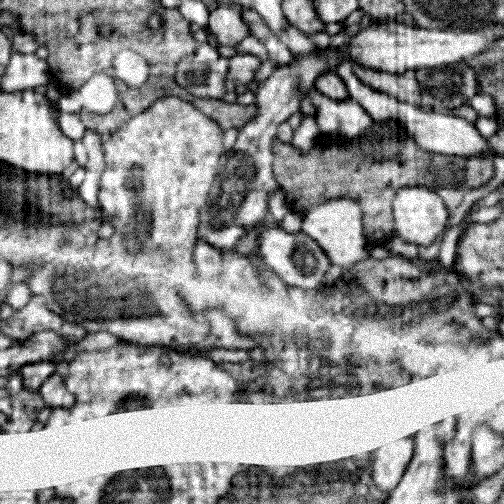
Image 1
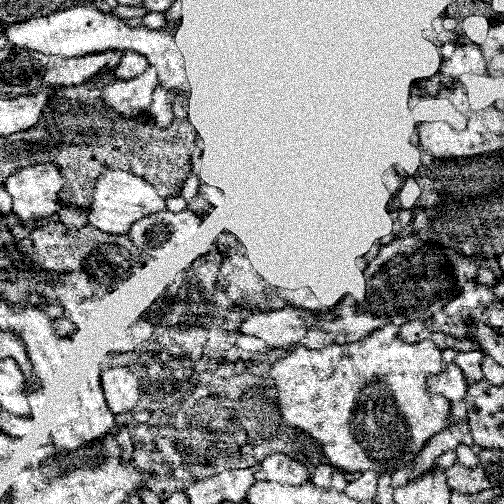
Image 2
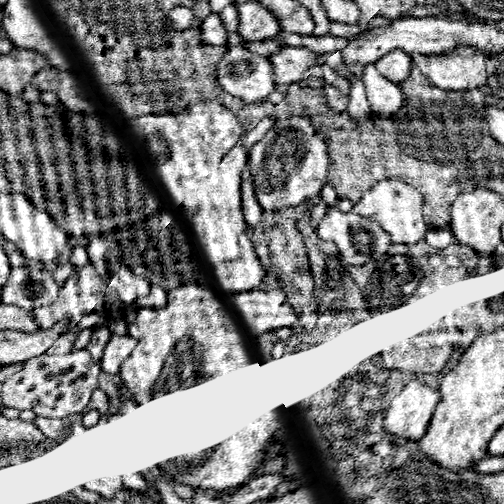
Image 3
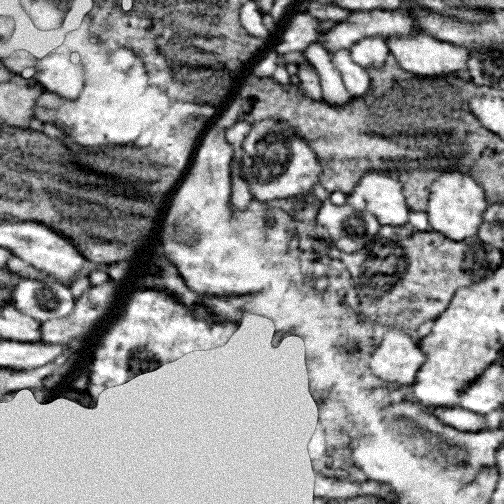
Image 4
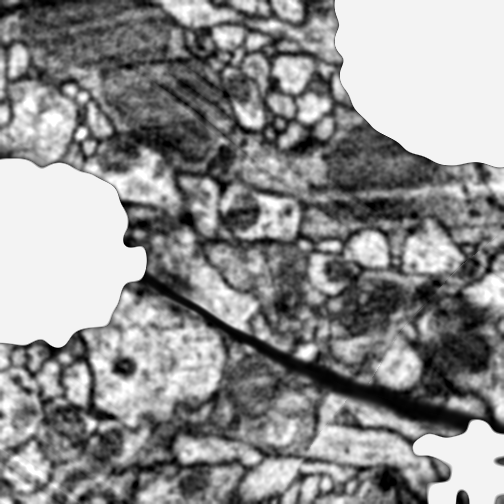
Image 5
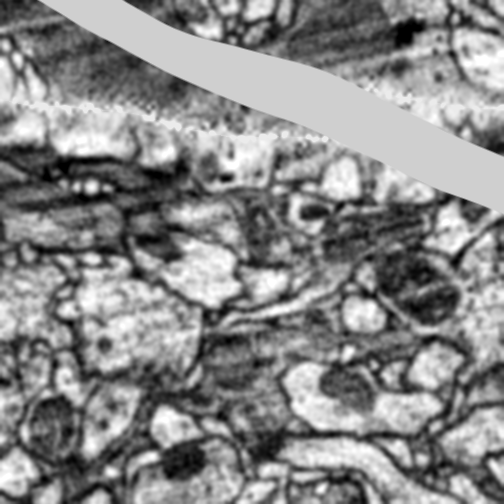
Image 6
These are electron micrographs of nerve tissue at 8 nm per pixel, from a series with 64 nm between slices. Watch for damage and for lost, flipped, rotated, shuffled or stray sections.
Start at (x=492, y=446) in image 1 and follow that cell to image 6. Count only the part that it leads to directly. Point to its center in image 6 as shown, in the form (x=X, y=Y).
(x=434, y=365)

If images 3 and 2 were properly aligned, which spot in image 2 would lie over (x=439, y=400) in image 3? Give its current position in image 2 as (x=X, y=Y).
(x=99, y=377)

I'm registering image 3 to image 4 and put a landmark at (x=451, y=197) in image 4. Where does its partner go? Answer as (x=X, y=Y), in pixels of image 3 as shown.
(x=474, y=217)

